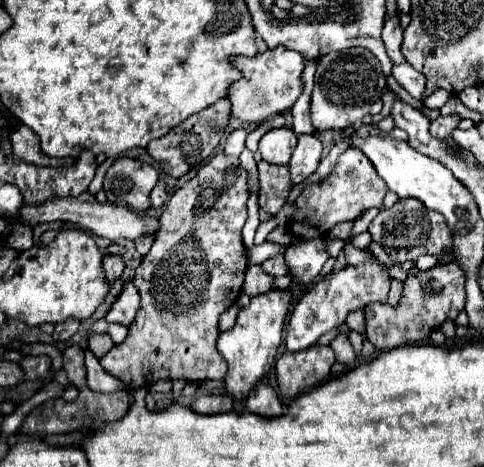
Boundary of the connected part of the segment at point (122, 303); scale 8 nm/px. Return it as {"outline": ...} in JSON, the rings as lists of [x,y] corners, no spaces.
{"outline":[[[129,282],[129,284],[125,284],[121,296],[113,304],[113,308],[109,310],[109,314],[105,316],[105,320],[129,326],[135,320],[137,308],[139,308],[139,294],[137,294],[137,288]]]}

